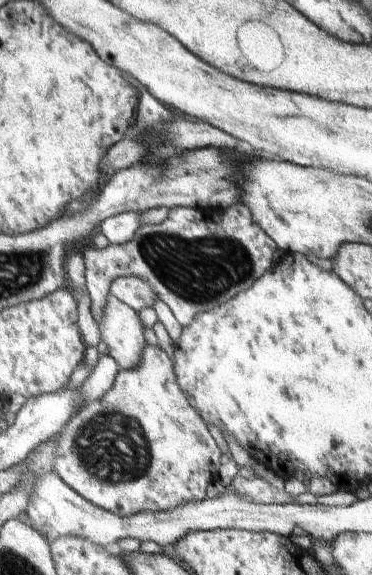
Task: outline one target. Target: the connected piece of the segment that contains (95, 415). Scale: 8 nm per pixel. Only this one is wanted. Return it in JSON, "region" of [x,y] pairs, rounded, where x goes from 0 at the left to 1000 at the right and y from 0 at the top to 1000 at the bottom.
{"region":[[[406,595],[395,598],[387,610],[384,631],[349,640],[349,643],[323,642],[309,659],[309,668],[274,689],[272,696],[253,696],[242,704],[220,710],[207,722],[183,734],[177,744],[145,765],[145,816],[142,821],[159,828],[164,835],[183,835],[183,842],[194,842],[194,849],[204,849],[204,856],[215,856],[215,863],[231,863],[247,870],[250,877],[269,883],[288,885],[293,890],[317,892],[320,897],[352,897],[371,890],[449,890],[489,880],[505,873],[532,873],[551,870],[554,849],[559,842],[575,835],[575,828],[586,828],[586,814],[591,814],[591,783],[575,769],[575,762],[565,758],[554,737],[543,734],[538,720],[516,710],[516,703],[495,692],[495,678],[481,668],[481,657],[468,654],[468,637],[462,624],[427,602],[414,602]]]}

